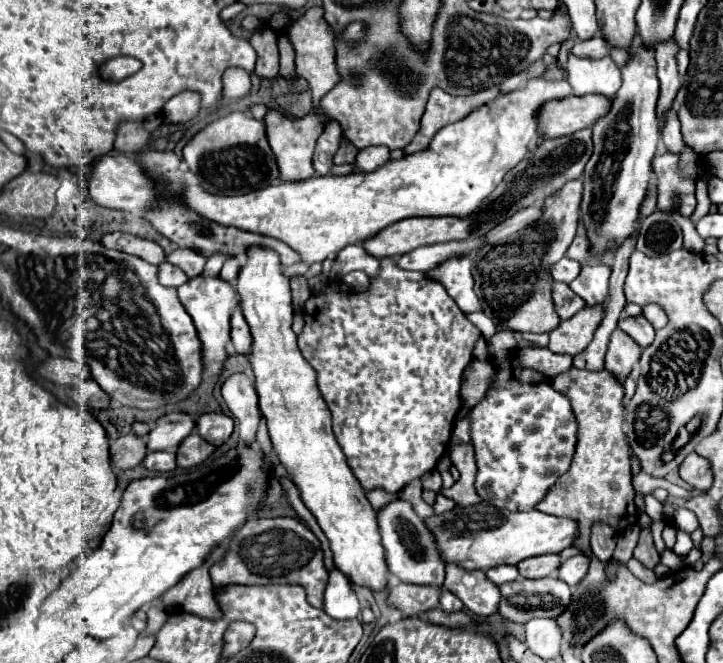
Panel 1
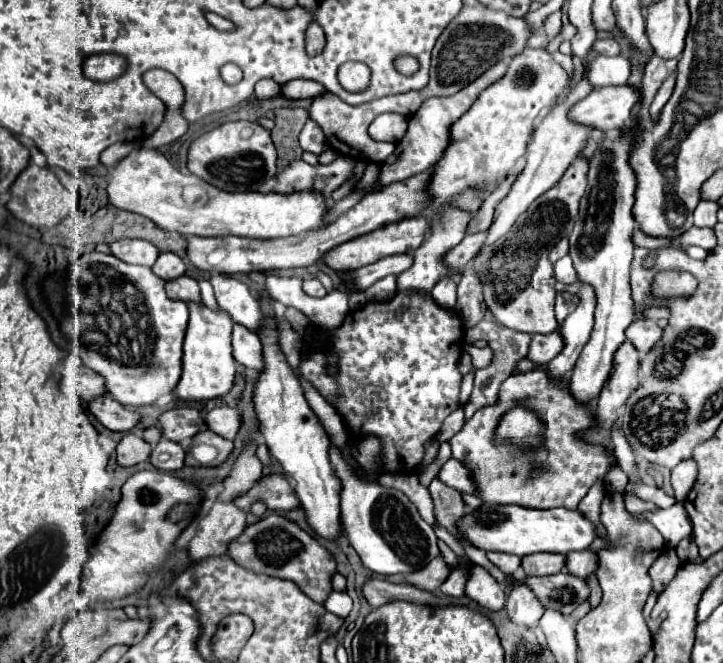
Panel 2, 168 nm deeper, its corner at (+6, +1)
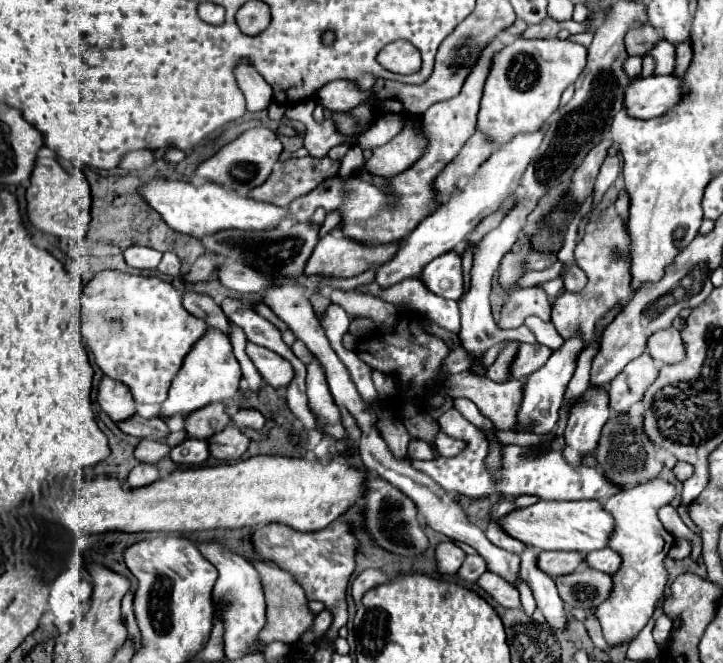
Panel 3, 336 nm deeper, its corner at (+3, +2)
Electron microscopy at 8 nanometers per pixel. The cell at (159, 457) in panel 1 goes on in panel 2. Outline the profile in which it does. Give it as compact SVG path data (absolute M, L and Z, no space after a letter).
M160 440L158 446L150 454L150 462L158 470L166 470L166 472L180 470L184 466L184 458L186 458L184 446L170 442L170 440Z

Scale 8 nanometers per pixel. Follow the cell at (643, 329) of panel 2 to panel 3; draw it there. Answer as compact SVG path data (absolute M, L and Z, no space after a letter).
M673 327L653 333L647 339L647 351L655 361L663 361L663 363L677 363L685 357L681 335Z

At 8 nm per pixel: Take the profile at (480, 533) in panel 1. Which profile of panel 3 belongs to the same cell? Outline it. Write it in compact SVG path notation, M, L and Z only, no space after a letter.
M539 501L525 509L513 509L499 519L499 525L507 535L525 543L527 547L535 547L539 551L581 551L585 555L589 551L607 547L607 539L613 531L613 517L603 511L599 501Z

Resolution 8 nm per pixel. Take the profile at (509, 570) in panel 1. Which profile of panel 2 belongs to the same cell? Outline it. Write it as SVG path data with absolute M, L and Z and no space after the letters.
M486 552L488 554L488 560L498 566L504 574L514 574L518 572L520 568L520 556L514 556L514 554L506 554L506 552Z

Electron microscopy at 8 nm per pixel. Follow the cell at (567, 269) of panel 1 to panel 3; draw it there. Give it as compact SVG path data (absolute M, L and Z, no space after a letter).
M569 265L563 273L563 283L565 283L565 291L581 291L587 283L587 277L577 265Z

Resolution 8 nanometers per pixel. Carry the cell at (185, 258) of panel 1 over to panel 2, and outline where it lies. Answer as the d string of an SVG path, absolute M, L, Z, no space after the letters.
M166 252L166 254L160 254L160 256L158 256L158 260L156 260L156 264L152 266L152 270L154 270L160 278L164 278L164 280L174 280L174 278L178 278L178 276L184 274L186 266L184 266L184 262L182 262L182 258L180 258L178 254Z

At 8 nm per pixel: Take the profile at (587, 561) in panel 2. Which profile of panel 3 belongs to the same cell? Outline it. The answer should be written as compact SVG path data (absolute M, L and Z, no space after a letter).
M601 549L601 551L591 551L585 555L585 563L591 567L591 569L597 569L597 571L603 571L603 573L615 573L621 565L621 557L611 551L611 549Z

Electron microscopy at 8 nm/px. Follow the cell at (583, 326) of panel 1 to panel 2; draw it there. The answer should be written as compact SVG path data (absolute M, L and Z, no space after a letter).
M558 332L552 334L534 334L532 342L530 342L530 352L528 352L528 360L536 366L546 366L554 356L558 356L558 352L562 350L562 338Z

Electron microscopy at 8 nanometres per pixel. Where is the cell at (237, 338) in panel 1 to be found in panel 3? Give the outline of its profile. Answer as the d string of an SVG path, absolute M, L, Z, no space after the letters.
M247 341L245 347L249 359L255 363L257 371L261 373L261 377L271 385L271 387L287 387L293 379L293 367L289 361L285 361L283 357L279 357L277 353L273 353L271 349L265 349L261 345L255 345L251 341Z

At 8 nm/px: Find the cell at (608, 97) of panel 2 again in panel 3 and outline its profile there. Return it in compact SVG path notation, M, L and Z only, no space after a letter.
M673 75L639 77L625 89L623 109L629 117L651 119L669 111L677 103L677 95L681 95L681 81Z

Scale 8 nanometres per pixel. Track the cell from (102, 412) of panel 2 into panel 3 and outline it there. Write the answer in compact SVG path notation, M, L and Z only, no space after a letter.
M133 415L133 417L127 417L127 419L119 421L117 427L119 427L123 433L133 435L133 437L149 437L149 435L155 435L159 441L169 433L165 421L161 421L159 417L143 419L141 415Z

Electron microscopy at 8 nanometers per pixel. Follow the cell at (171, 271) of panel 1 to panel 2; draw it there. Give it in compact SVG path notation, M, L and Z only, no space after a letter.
M188 276L170 280L170 282L166 284L166 294L168 294L172 300L182 300L182 302L202 302L198 282L192 280L192 278L188 278Z

